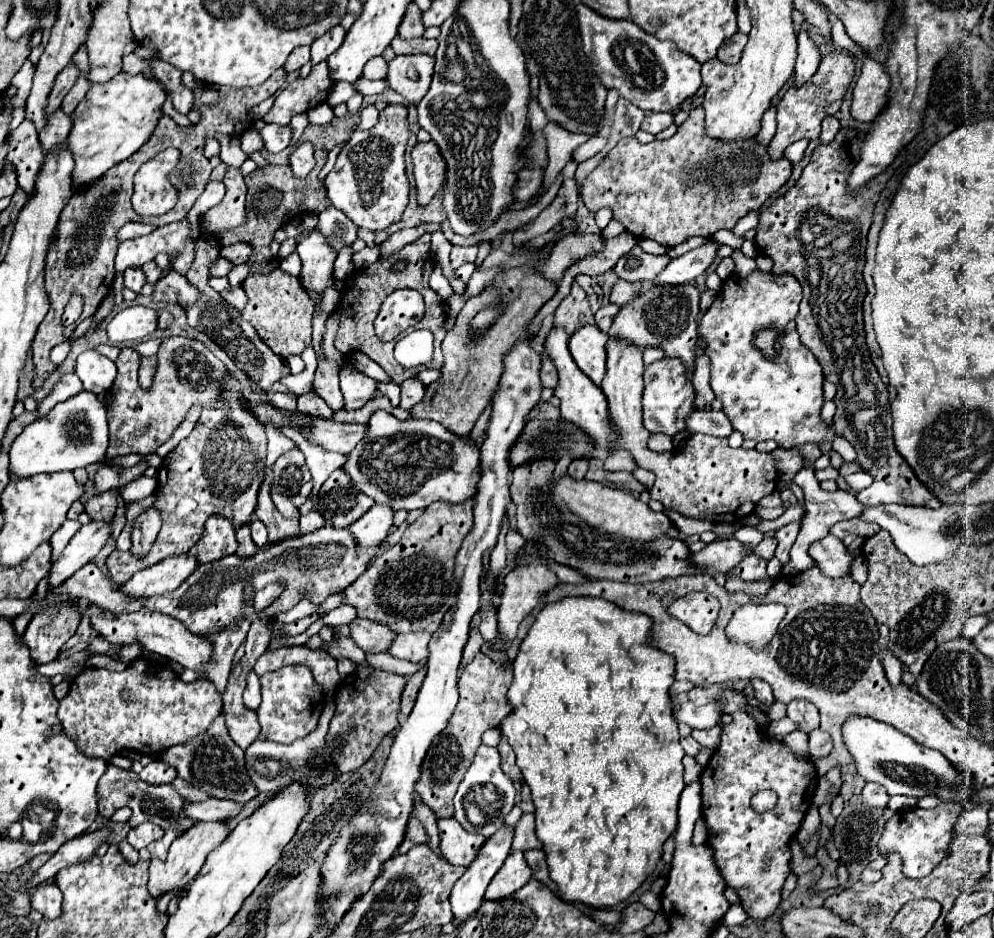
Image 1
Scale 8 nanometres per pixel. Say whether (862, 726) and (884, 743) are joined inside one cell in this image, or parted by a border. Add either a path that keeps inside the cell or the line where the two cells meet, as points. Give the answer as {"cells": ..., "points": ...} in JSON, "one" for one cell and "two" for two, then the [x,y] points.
{"cells":"one","points":[[874,733]]}

